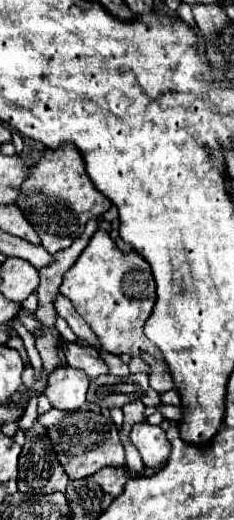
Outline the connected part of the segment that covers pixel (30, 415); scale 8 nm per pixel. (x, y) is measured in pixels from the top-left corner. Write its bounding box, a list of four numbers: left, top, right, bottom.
[19,393,39,432]

